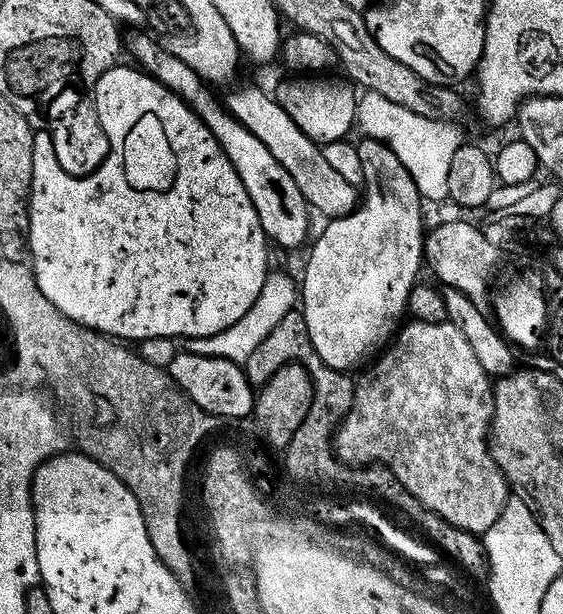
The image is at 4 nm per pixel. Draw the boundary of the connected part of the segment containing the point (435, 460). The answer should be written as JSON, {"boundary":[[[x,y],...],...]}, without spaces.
{"boundary":[[[412,319],[408,323],[409,325],[405,324],[395,334],[391,344],[379,354],[378,360],[371,366],[373,369],[369,373],[361,372],[359,374],[361,377],[360,381],[358,377],[355,382],[356,394],[353,405],[344,417],[344,422],[340,424],[340,428],[336,430],[334,452],[348,467],[368,467],[373,462],[388,465],[390,471],[402,481],[402,486],[406,487],[406,491],[410,491],[411,495],[420,500],[426,509],[437,513],[442,520],[449,521],[456,528],[482,535],[494,523],[494,519],[498,519],[498,515],[502,515],[502,507],[510,496],[509,483],[502,475],[500,468],[494,463],[488,450],[488,431],[492,424],[492,408],[494,407],[493,382],[486,370],[483,369],[482,364],[478,363],[478,358],[474,355],[473,348],[467,343],[465,335],[462,335],[462,332],[458,331],[458,328],[451,322],[444,320],[436,323],[424,323]]]}

